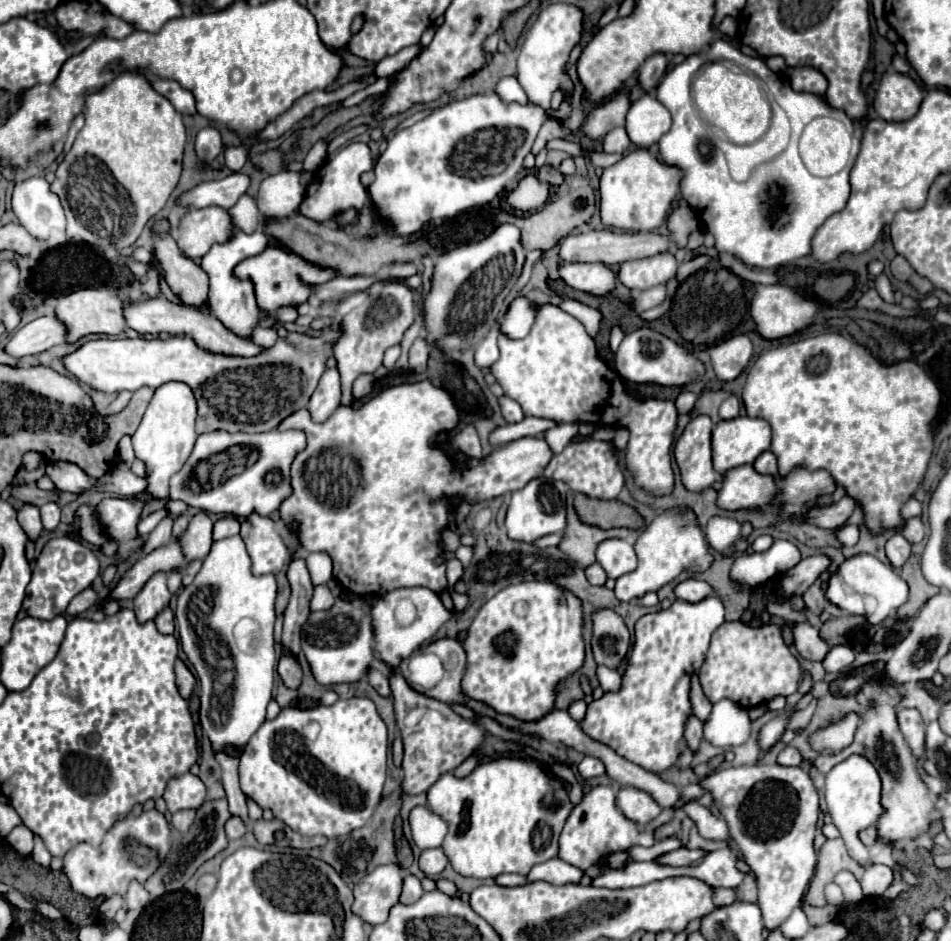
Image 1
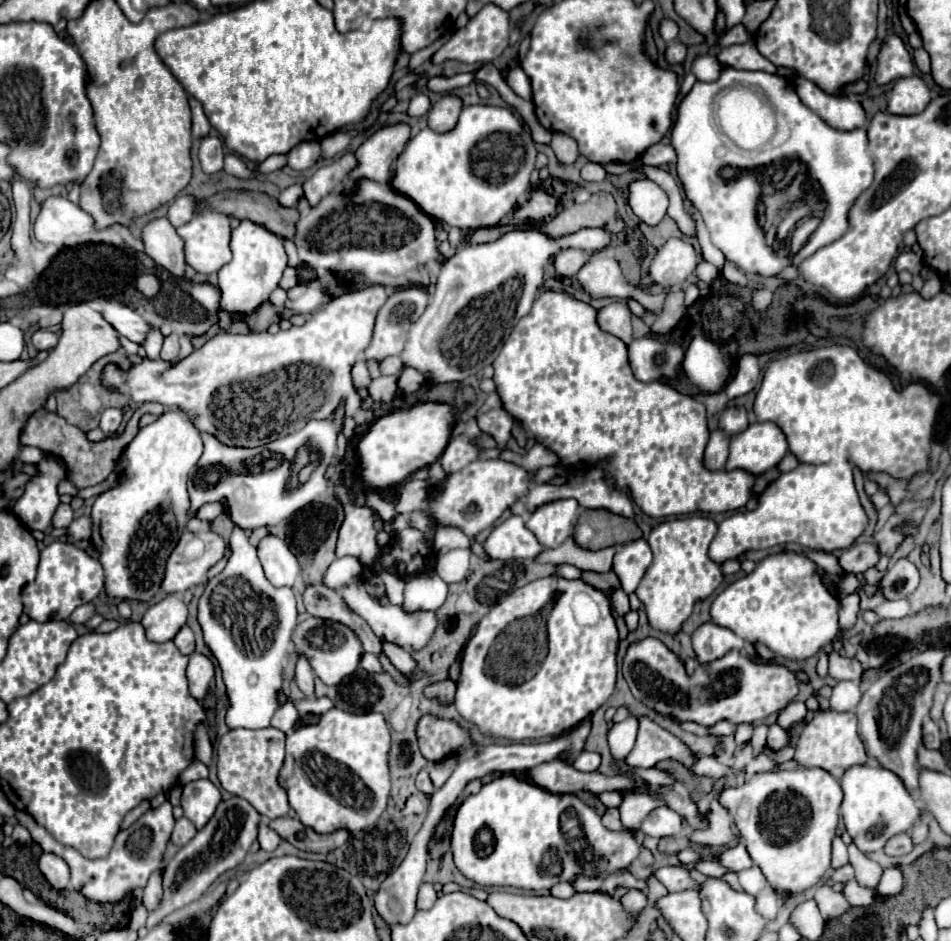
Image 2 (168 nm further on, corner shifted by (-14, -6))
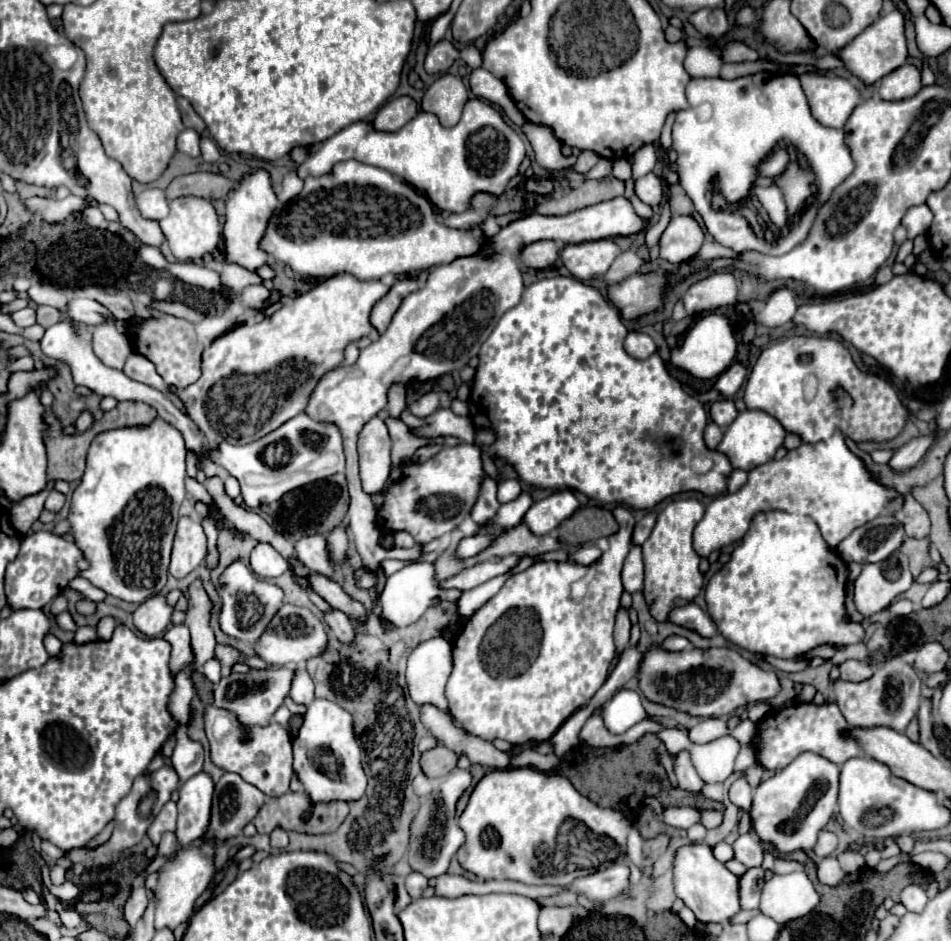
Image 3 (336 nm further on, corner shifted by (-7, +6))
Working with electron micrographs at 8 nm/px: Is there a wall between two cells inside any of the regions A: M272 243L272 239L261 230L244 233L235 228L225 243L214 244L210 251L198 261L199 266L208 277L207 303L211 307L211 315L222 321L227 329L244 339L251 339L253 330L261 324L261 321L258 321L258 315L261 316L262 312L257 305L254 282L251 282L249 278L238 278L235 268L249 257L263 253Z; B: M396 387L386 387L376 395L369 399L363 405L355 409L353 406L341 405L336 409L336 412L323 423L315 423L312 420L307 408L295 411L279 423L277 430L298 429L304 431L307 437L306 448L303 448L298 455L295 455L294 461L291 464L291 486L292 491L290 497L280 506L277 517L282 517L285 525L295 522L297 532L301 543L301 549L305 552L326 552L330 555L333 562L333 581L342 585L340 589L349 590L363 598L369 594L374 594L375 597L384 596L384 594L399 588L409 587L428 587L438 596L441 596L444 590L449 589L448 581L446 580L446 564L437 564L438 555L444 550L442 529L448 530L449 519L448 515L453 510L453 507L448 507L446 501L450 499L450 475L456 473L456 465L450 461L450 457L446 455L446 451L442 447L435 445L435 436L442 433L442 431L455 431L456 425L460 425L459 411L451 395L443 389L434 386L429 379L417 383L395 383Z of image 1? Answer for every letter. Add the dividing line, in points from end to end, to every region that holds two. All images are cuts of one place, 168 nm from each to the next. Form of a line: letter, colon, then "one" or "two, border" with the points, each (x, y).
A: one
B: one

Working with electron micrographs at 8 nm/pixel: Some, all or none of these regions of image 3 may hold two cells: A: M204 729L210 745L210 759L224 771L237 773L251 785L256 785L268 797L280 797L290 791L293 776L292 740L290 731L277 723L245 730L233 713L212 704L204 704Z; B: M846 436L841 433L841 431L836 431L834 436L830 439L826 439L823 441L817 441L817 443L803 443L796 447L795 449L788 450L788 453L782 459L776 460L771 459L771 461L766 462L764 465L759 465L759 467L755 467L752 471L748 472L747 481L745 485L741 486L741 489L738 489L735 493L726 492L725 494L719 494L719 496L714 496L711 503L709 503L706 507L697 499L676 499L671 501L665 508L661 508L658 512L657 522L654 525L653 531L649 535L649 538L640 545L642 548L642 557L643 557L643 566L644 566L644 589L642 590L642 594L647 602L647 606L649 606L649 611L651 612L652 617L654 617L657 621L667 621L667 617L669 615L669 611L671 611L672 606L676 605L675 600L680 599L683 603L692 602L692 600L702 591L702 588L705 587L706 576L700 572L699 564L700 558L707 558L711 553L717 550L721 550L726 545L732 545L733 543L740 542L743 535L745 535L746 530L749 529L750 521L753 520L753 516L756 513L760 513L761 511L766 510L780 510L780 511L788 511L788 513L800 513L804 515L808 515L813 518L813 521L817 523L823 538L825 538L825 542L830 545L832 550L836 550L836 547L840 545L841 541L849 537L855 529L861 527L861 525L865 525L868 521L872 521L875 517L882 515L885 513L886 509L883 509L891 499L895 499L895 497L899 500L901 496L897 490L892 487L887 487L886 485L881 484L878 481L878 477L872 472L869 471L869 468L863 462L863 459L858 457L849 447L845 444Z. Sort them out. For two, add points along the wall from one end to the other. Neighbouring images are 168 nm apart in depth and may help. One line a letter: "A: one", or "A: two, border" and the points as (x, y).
A: one
B: two, border (706, 507), (702, 516), (694, 525), (691, 535), (692, 548), (700, 557)

